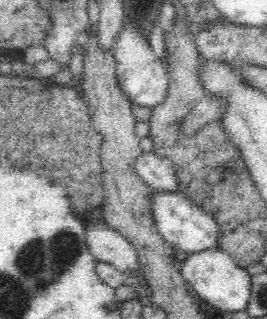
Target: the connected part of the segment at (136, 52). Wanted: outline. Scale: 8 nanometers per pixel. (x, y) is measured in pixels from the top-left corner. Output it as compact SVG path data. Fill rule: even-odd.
M124 25L124 30L120 31L111 47L116 56L116 77L131 103L149 108L164 103L169 89L167 66L154 54L148 39L142 36L137 27Z

